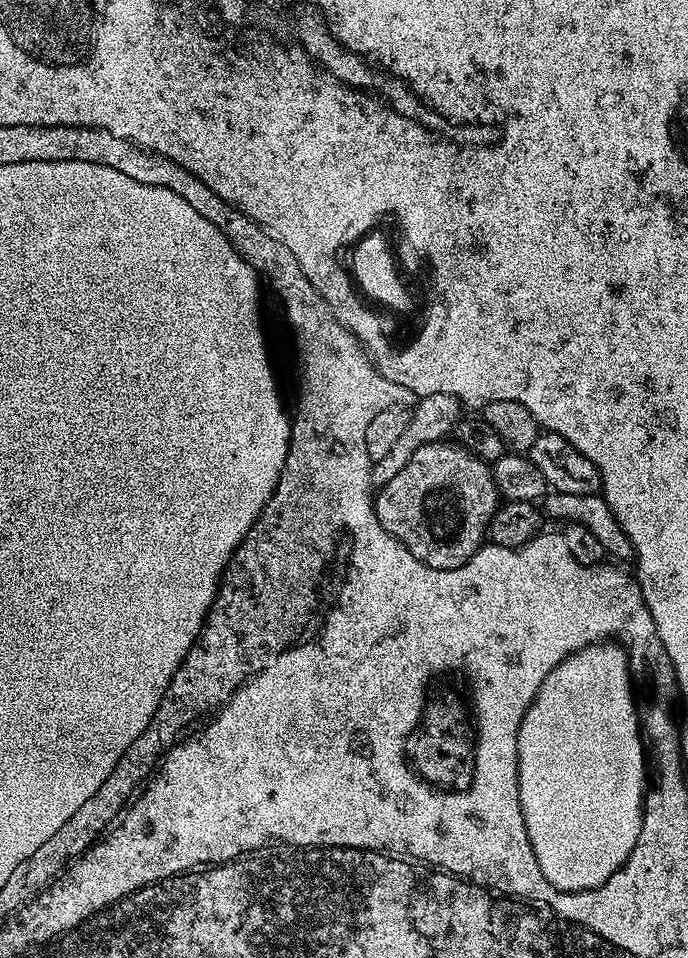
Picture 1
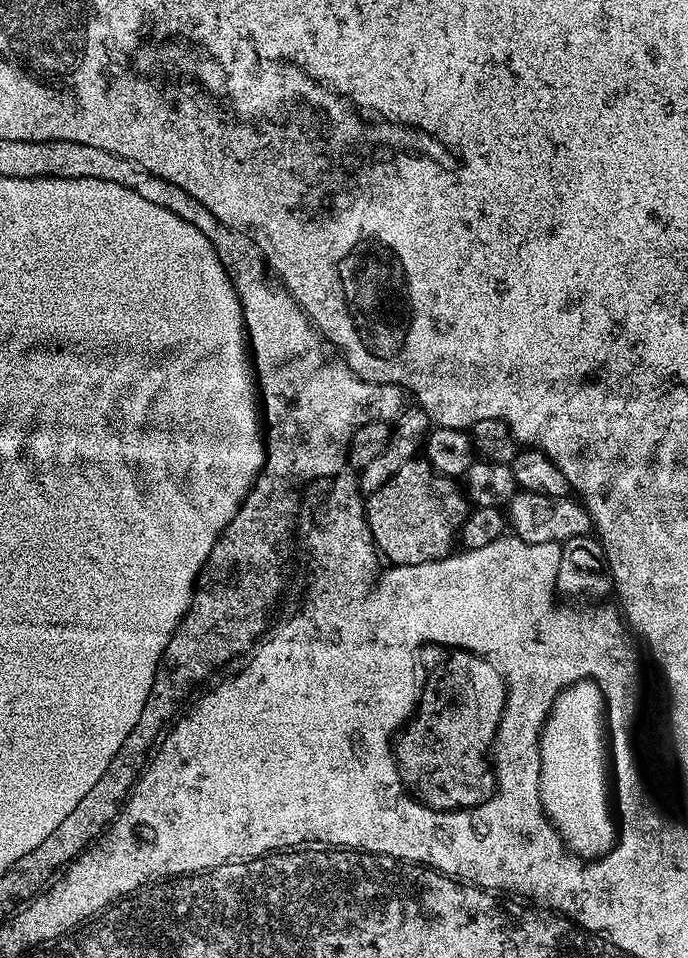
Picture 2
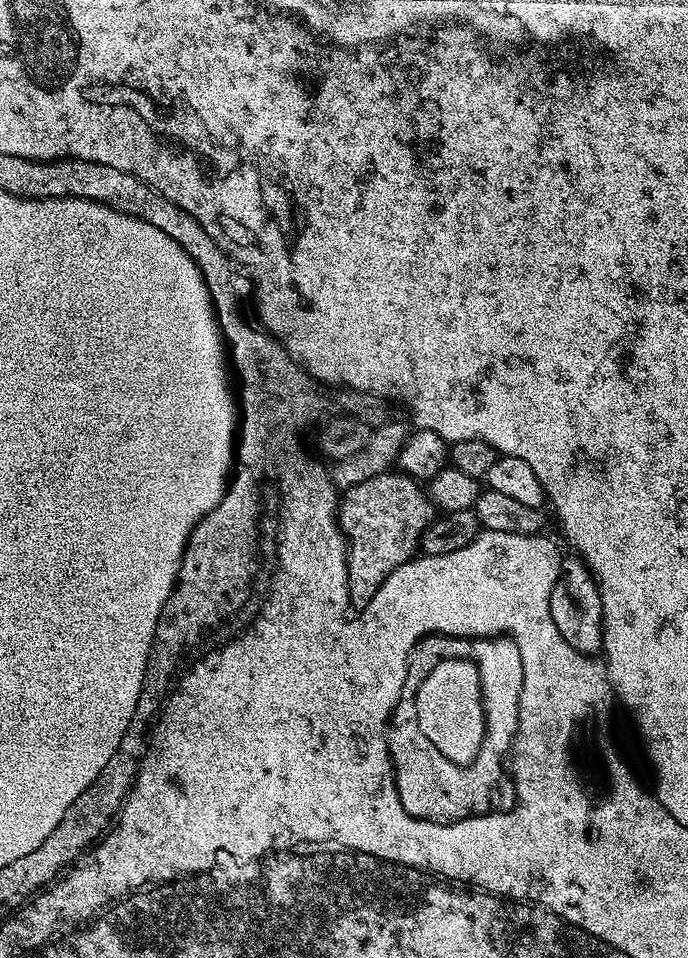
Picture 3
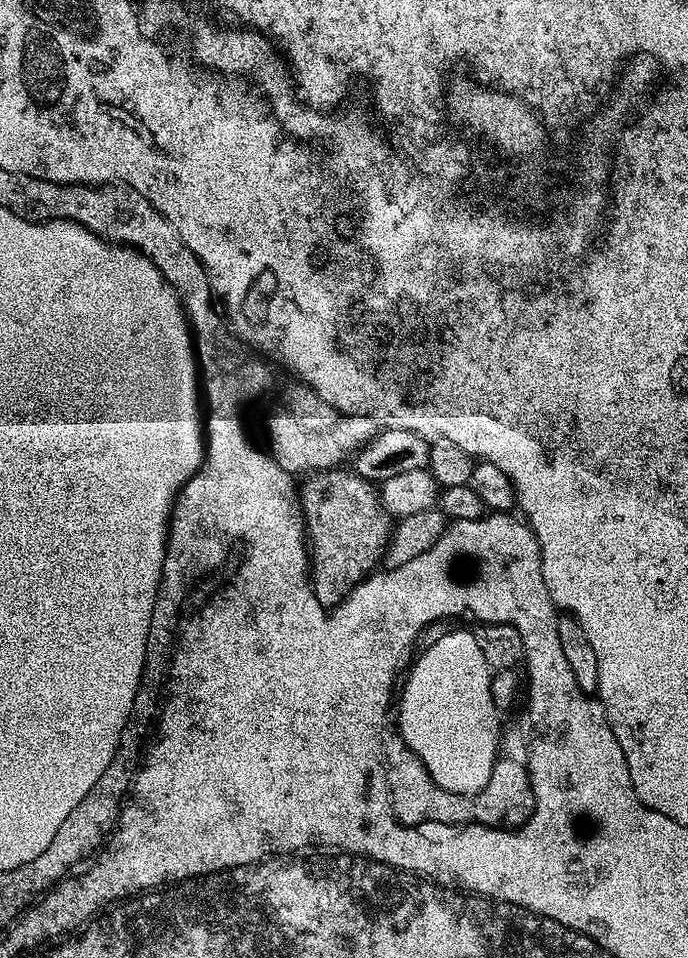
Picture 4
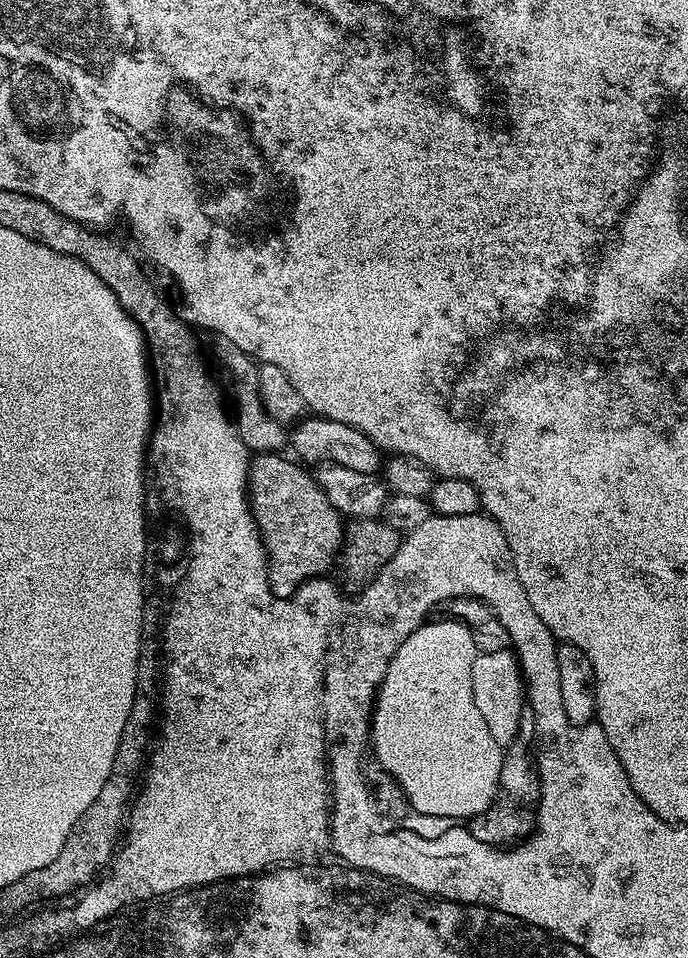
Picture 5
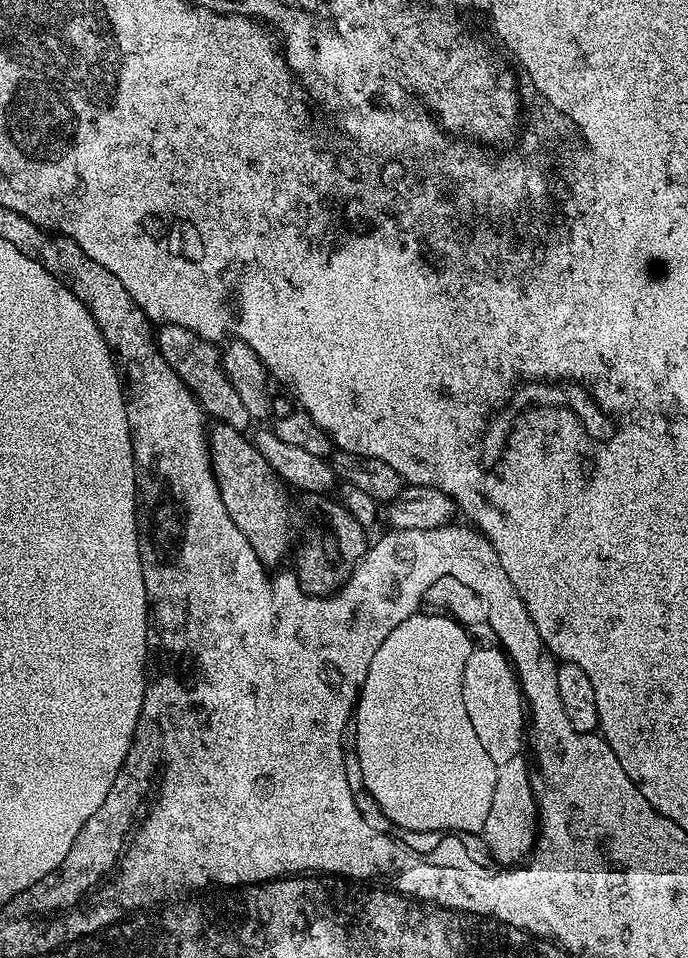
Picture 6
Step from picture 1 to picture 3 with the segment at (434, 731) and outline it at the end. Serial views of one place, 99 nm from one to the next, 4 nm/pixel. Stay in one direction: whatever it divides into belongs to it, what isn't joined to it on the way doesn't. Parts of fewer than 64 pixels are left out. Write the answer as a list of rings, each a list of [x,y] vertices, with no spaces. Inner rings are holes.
[[[425,636],[422,641],[425,652],[420,660],[424,666],[437,664],[440,660],[470,660],[476,665],[480,689],[484,699],[484,737],[478,754],[468,764],[455,764],[432,745],[430,738],[413,734],[400,740],[399,752],[392,757],[392,773],[396,779],[398,798],[404,807],[405,816],[419,820],[429,820],[435,824],[453,824],[459,820],[468,820],[472,816],[489,816],[492,812],[509,812],[516,804],[516,787],[512,781],[506,761],[509,759],[518,734],[518,710],[522,698],[522,654],[518,646],[506,636],[495,638],[461,638],[458,636]]]

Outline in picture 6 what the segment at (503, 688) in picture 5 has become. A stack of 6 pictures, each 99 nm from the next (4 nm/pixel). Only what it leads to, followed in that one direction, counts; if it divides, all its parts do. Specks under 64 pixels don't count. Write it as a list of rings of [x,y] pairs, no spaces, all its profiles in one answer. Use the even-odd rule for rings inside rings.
[[[453,616],[450,623],[452,628],[460,628],[464,640],[468,640],[468,656],[464,656],[464,668],[460,668],[460,704],[464,704],[464,720],[472,724],[476,744],[480,744],[492,760],[508,762],[526,758],[526,702],[516,670],[498,634],[494,633],[494,626]]]

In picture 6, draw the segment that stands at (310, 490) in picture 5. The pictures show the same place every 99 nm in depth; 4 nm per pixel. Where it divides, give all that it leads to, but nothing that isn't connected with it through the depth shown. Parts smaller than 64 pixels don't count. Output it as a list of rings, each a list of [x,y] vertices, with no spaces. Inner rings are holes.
[[[216,422],[211,425],[206,439],[212,456],[212,477],[216,479],[222,506],[226,506],[226,514],[230,514],[234,526],[242,530],[254,554],[264,556],[265,562],[271,562],[276,560],[280,548],[286,546],[284,507],[290,503],[289,489],[270,462],[258,454],[251,439],[244,435],[241,429],[229,424]]]

